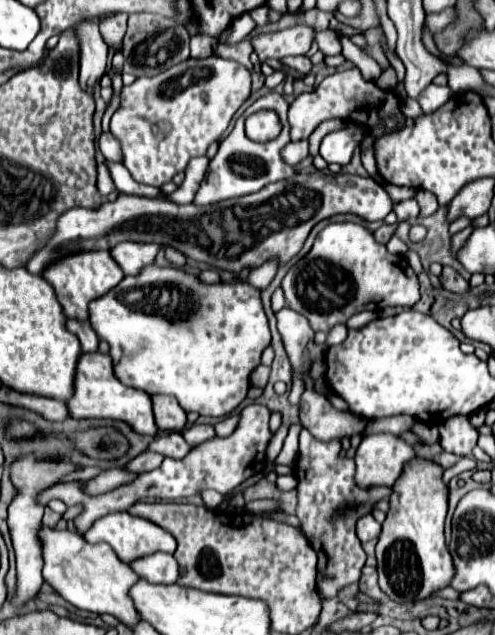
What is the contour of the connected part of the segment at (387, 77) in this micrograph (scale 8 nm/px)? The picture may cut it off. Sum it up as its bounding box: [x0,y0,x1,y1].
[376,68,396,90]

